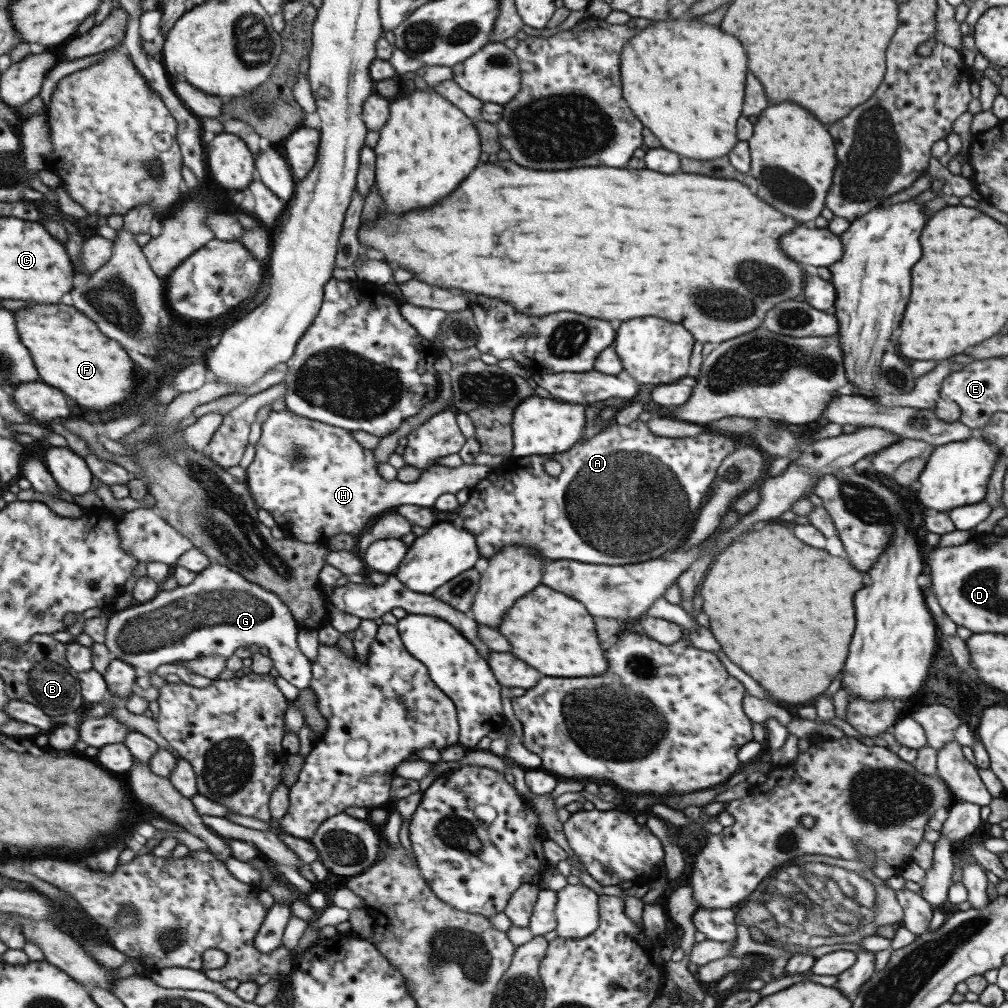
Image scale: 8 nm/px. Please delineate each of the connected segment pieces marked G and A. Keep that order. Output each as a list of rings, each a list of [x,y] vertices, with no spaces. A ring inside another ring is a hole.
[[[213,561],[196,573],[191,584],[178,585],[169,591],[159,590],[157,595],[146,603],[133,604],[131,607],[118,611],[114,610],[107,619],[102,643],[110,652],[110,658],[121,660],[131,665],[138,673],[145,674],[163,664],[177,664],[203,656],[216,655],[226,660],[240,646],[250,644],[258,647],[265,646],[278,676],[301,690],[309,686],[311,664],[298,649],[296,643],[298,629],[289,607],[273,595],[273,592],[248,582],[244,576]]]
[[[639,420],[627,426],[613,424],[585,444],[577,442],[571,450],[551,455],[563,468],[555,477],[547,475],[543,464],[535,464],[535,460],[529,468],[513,468],[501,476],[488,474],[469,488],[467,500],[459,506],[463,528],[475,536],[483,558],[499,552],[501,546],[519,544],[535,548],[547,562],[573,560],[583,564],[623,565],[657,559],[675,550],[687,538],[699,506],[712,490],[717,467],[737,447],[731,439],[713,432],[665,438],[651,434]]]

